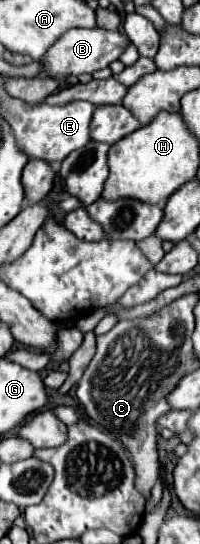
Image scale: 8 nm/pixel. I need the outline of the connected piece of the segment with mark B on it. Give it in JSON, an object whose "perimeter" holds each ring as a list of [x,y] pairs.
{"perimeter":[[[100,27],[70,29],[44,55],[46,71],[42,75],[60,79],[64,75],[80,75],[80,73],[92,73],[96,69],[104,69],[112,61],[116,61],[126,51],[128,45],[130,45],[130,39],[120,29],[116,29],[116,31],[108,31],[108,29],[100,29]]]}

